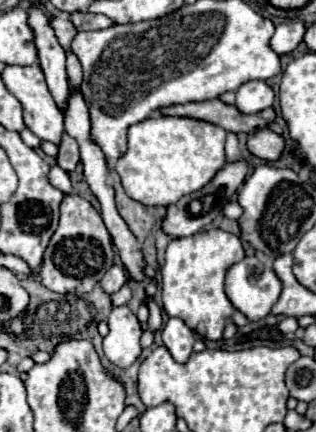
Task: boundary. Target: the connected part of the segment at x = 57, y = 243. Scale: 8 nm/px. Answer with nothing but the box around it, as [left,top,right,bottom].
[40,194,114,294]

